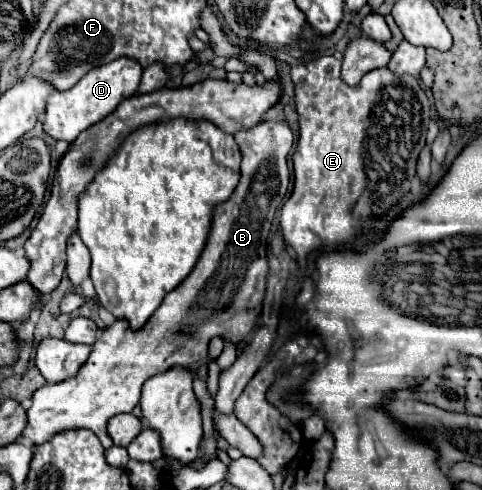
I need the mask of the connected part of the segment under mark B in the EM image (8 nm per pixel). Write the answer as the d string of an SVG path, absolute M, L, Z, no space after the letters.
M260 122L250 130L234 134L234 140L242 152L242 176L230 200L216 206L208 244L198 264L194 266L190 276L164 298L160 308L150 316L150 320L144 324L142 330L134 332L128 328L126 320L116 320L112 326L108 326L102 332L100 340L94 344L94 350L86 360L86 364L80 368L78 378L68 378L58 384L46 384L34 392L32 406L26 412L28 426L22 432L22 438L30 440L32 446L40 446L42 442L48 442L50 438L54 438L54 434L60 434L66 430L88 428L100 438L104 448L110 448L114 442L106 432L108 420L120 412L132 412L132 408L140 402L142 384L150 376L166 372L176 364L192 366L192 364L204 362L204 358L208 356L208 342L214 336L224 336L226 330L238 340L244 336L248 338L250 332L254 330L256 318L260 316L260 310L262 310L262 300L266 290L266 274L268 274L266 240L268 240L268 232L270 232L276 208L282 204L288 190L290 172L286 166L286 156L292 148L294 136L284 122Z

